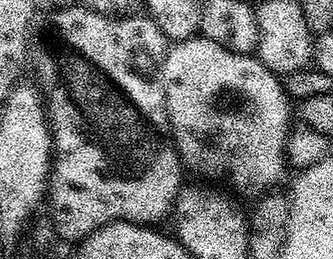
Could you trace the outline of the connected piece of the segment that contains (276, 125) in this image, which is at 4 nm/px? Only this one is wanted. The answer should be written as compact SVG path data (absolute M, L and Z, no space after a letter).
M203 38L182 40L173 48L176 49L173 52L171 49L162 61L162 87L164 89L164 102L170 125L170 136L176 145L176 151L180 153L183 167L189 173L197 172L198 175L205 176L208 179L205 181L208 182L216 182L212 181L216 179L229 180L232 183L233 190L240 196L263 198L273 190L279 189L276 187L283 182L284 175L290 172L290 165L288 163L288 133L290 131L288 107L290 107L290 101L287 92L284 90L281 77L260 63L259 59L253 58L252 56L239 56Z

